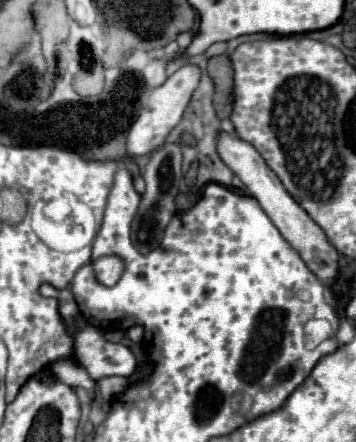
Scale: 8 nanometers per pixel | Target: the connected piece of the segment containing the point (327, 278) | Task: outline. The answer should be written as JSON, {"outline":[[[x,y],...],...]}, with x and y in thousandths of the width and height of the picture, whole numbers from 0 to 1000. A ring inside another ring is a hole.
{"outline":[[[615,296],[610,301],[610,346],[615,346],[621,364],[683,410],[683,419],[694,423],[694,437],[728,455],[739,477],[756,486],[756,495],[772,505],[772,514],[789,523],[789,532],[812,545],[812,554],[846,577],[846,586],[862,595],[862,604],[913,645],[935,645],[935,636],[947,631],[947,600],[952,600],[952,577],[947,577],[941,559],[924,550],[924,541],[913,536],[902,514],[806,437],[806,428],[789,419],[784,400],[756,382],[756,373],[722,346],[722,337],[711,337],[711,328],[671,314],[666,305]]]}

